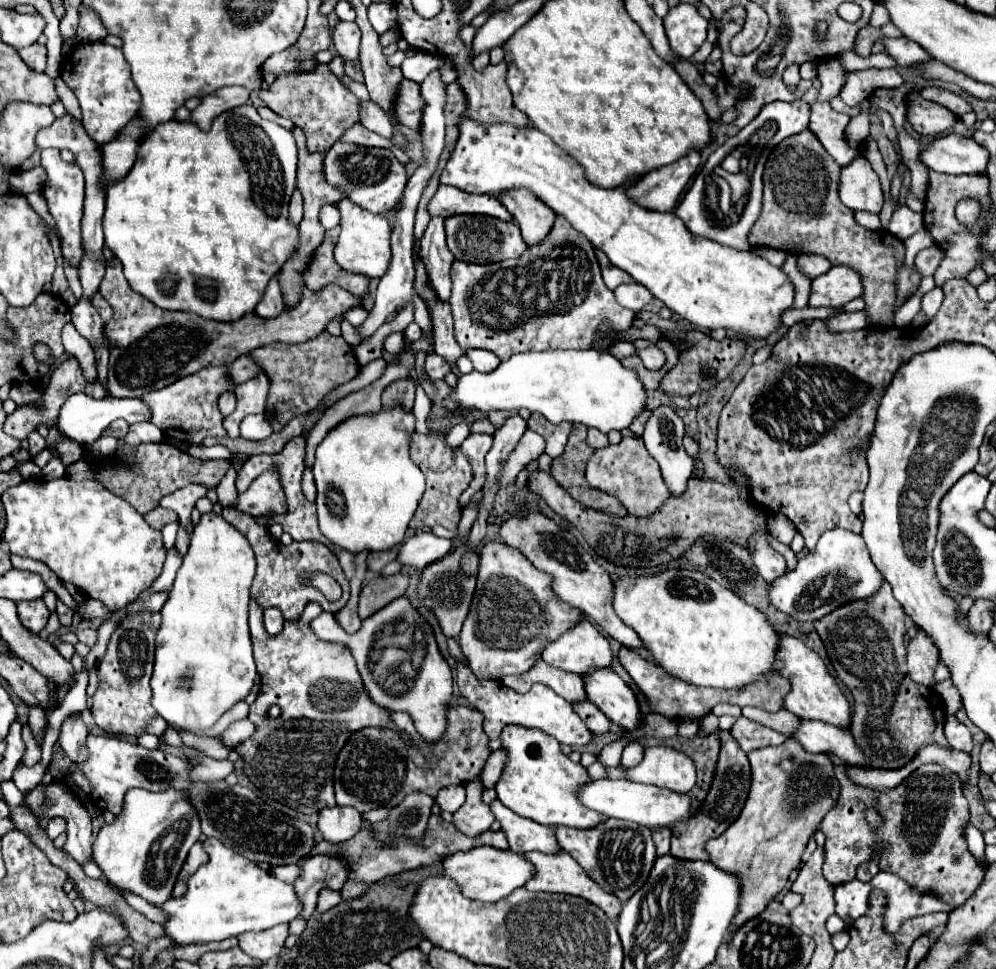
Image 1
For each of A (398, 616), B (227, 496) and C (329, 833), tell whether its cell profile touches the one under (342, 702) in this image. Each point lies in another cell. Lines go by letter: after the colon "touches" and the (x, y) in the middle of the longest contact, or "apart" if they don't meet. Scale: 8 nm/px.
A: touches (354, 660)
B: apart
C: touches (323, 808)

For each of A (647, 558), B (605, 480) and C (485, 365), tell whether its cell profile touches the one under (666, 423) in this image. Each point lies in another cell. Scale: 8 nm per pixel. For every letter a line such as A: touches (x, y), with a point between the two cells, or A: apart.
A: touches (684, 489)
B: touches (658, 465)
C: apart

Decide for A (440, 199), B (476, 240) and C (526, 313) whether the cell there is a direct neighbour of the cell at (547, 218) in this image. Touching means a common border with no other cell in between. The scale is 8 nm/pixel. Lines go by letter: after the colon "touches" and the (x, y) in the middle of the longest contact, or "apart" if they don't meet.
A: touches (506, 208)
B: touches (520, 233)
C: touches (546, 235)

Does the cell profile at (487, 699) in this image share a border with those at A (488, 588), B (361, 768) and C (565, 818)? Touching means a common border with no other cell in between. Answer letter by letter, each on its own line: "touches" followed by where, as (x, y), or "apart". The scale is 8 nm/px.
A: touches (479, 676)
B: touches (482, 720)
C: touches (530, 727)

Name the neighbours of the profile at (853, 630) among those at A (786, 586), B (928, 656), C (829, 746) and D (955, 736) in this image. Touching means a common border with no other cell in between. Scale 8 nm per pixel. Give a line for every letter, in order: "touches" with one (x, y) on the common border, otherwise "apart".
A: touches (848, 601)
B: touches (908, 671)
C: touches (859, 747)
D: touches (943, 731)

